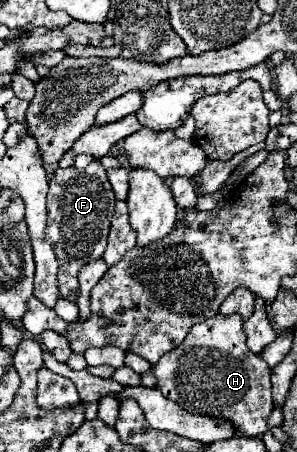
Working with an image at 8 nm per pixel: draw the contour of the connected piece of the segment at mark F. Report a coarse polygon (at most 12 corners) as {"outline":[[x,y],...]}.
{"outline":[[94,158],[50,180],[46,240],[60,296],[102,258],[114,192]]}

